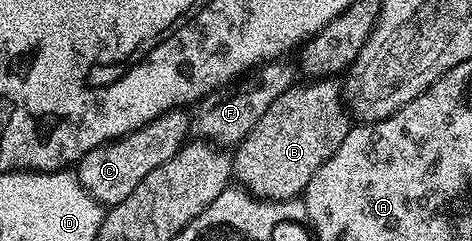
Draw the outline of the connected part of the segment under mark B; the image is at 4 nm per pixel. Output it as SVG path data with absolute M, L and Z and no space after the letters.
M309 79L304 83L294 83L267 107L263 119L255 123L232 156L236 180L248 192L267 201L300 198L315 171L339 151L339 143L347 139L351 128L351 114L340 80Z

